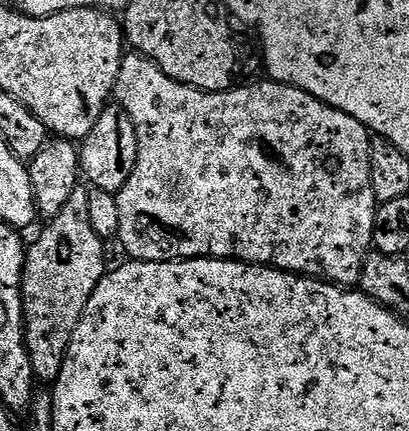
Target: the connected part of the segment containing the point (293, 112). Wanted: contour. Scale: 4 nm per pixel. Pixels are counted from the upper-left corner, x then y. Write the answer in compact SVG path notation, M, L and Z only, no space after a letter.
M135 51L125 56L118 71L114 101L124 108L134 123L138 159L130 179L126 181L126 187L116 194L120 213L119 244L124 244L127 256L133 261L182 261L194 257L231 259L243 261L252 267L287 269L289 273L307 275L341 287L355 286L360 279L360 269L373 248L374 219L378 208L372 186L373 134L362 123L358 123L358 119L346 115L346 111L338 111L298 87L271 79L263 80L257 85L241 84L225 93L208 93L205 89L195 89L170 79L151 59Z

